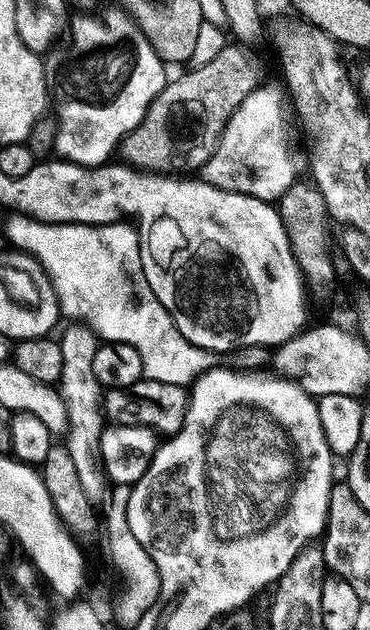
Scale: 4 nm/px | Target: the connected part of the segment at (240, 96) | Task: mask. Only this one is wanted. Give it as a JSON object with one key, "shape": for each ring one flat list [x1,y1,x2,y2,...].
{"shape":[[227,44,223,50,208,64,203,64,196,68,187,69,187,74,182,74,178,79,167,81,162,91,154,97,148,112,128,132,120,143,121,161,127,166,133,166,136,170,143,172,165,172,167,175,174,176,178,170,201,171,202,166,212,156,232,112,240,108,240,104,246,97,255,90,260,84,258,70,254,67,254,62,249,58,247,51,238,44]]}

